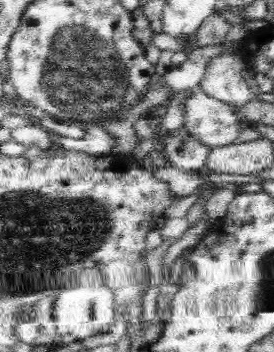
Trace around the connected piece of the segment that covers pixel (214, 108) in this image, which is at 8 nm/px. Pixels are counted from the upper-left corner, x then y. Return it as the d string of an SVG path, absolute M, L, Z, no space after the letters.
M200 86L186 91L186 95L179 99L178 106L182 109L183 126L186 133L210 148L236 143L239 132L244 126L243 121L238 118L238 115L234 115L234 111L224 104L224 101L206 94Z

